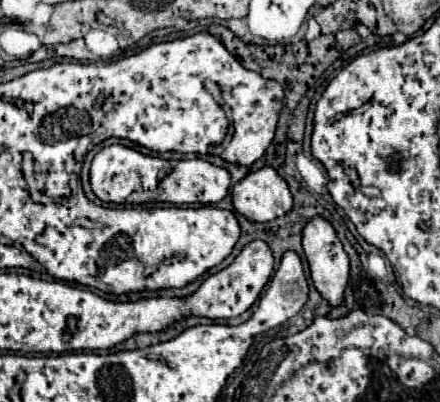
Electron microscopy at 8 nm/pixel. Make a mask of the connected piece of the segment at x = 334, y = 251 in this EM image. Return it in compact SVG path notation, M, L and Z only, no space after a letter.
M319 215L309 219L309 223L303 229L303 253L307 257L315 289L331 307L339 307L343 303L345 289L349 283L349 255L345 253L343 243L337 237L337 231L327 219Z

